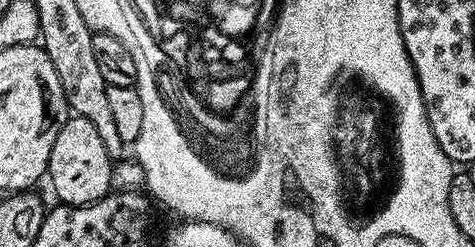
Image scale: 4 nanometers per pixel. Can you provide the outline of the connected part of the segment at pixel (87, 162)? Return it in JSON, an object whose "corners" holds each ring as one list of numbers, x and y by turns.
{"corners":[[77,116,67,117,60,128,60,136,56,136,56,144,52,144,48,171,48,183,54,189,57,201,67,206,87,206,105,198,111,193,111,167,112,159,108,148,104,148,104,140,100,140,92,123]]}

